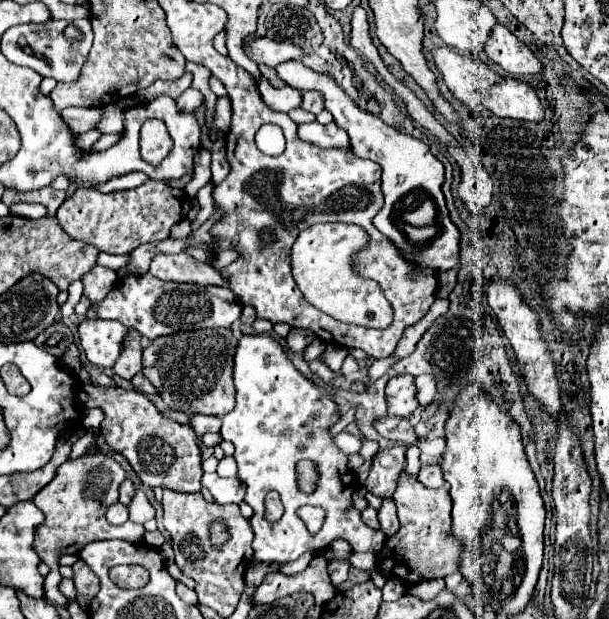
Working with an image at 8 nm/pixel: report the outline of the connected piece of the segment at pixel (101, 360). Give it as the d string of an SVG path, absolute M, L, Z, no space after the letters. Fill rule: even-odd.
M85 319L79 325L81 345L87 359L95 367L113 367L123 351L123 343L129 329L119 321L91 321Z

